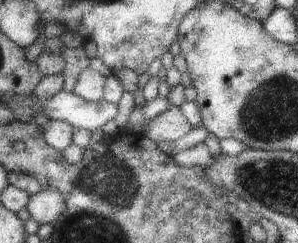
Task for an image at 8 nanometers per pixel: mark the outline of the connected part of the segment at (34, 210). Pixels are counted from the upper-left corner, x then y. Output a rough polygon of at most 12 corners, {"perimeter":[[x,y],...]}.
{"perimeter":[[41,189],[26,210],[39,225],[53,223],[64,211],[56,189]]}

